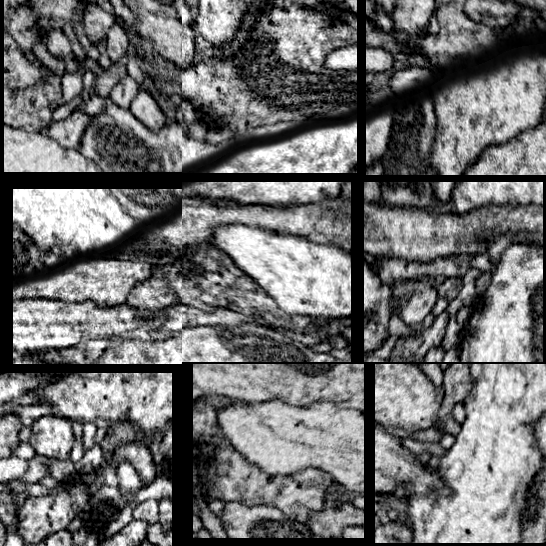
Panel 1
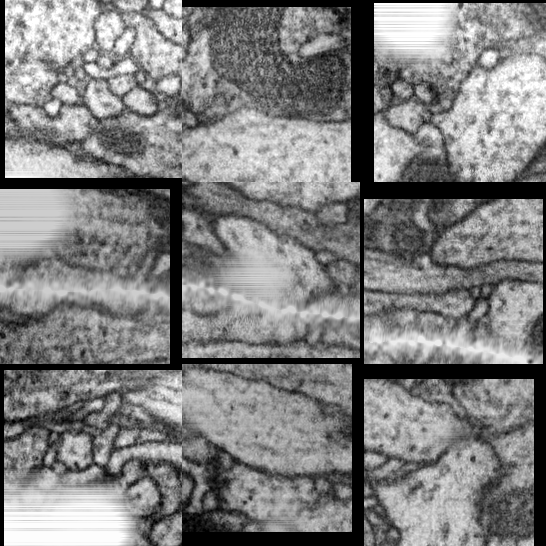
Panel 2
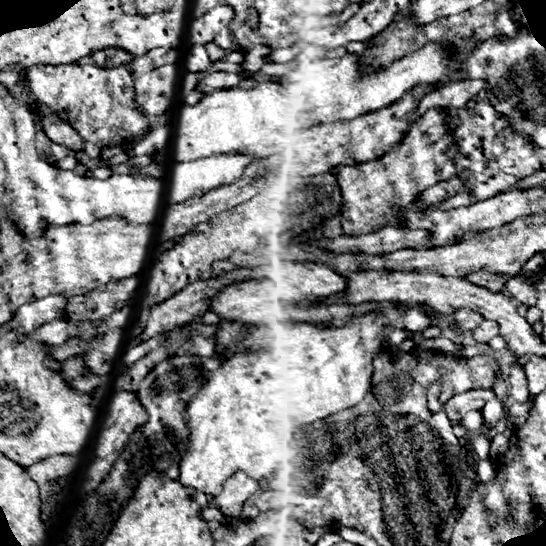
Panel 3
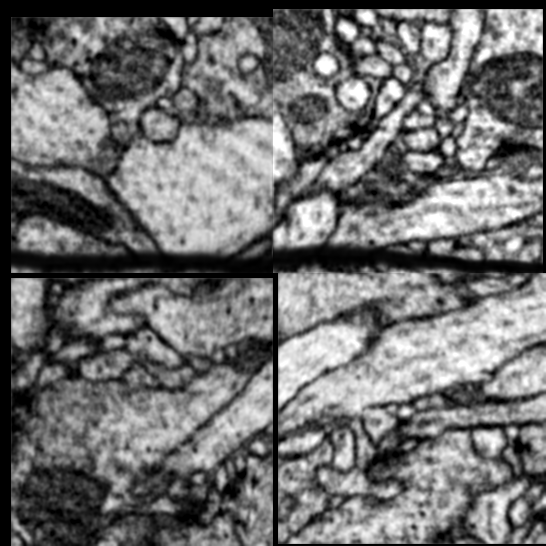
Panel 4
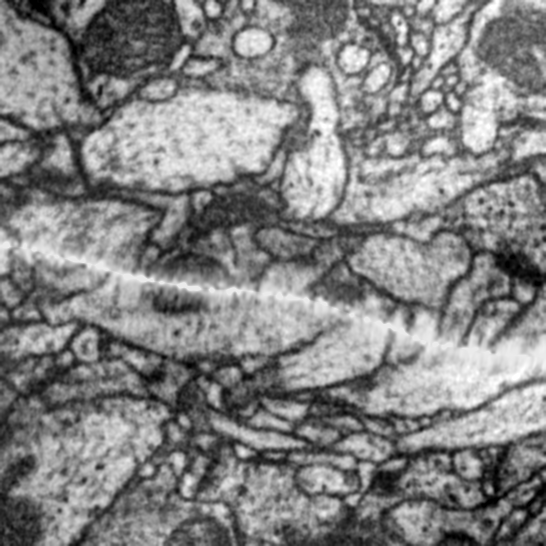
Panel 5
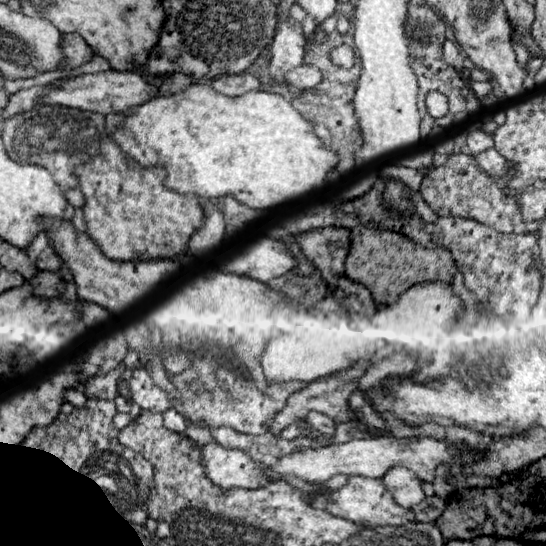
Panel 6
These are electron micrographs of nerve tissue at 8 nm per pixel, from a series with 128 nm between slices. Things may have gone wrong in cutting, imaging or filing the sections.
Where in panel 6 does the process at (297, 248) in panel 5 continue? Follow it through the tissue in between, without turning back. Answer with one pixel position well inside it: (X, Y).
(326, 250)

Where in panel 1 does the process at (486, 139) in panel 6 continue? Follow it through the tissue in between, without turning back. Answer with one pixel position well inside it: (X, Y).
(123, 95)

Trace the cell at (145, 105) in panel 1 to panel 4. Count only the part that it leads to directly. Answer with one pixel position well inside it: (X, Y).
(425, 139)

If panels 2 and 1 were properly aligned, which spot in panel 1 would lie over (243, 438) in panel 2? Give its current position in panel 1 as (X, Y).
(249, 429)

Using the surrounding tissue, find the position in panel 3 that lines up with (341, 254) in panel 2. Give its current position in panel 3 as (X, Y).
(189, 329)

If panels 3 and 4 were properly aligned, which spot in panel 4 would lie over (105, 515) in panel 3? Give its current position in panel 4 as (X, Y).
(37, 186)

